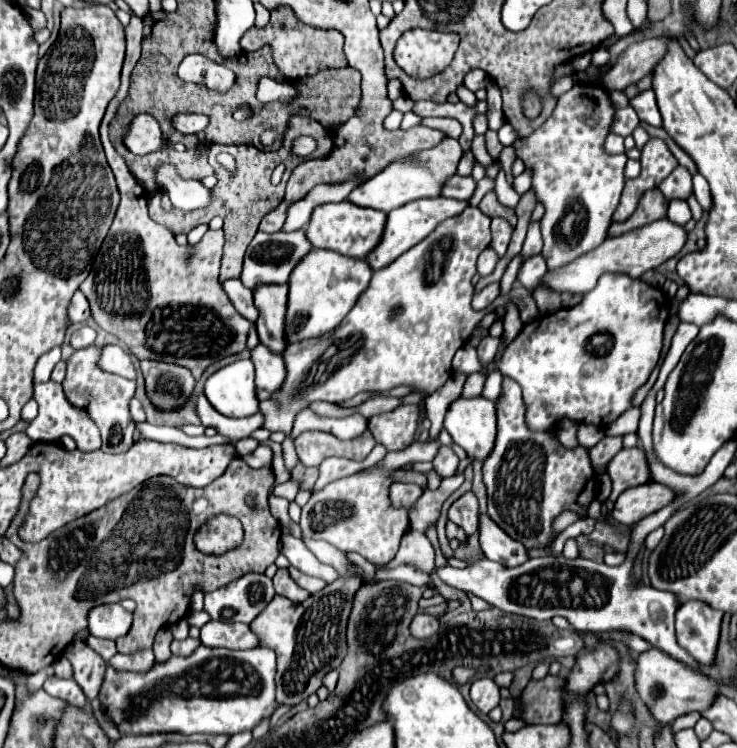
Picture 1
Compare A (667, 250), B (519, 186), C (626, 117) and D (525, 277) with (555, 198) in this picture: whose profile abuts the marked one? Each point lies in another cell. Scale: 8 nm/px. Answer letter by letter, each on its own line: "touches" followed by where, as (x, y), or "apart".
A: touches (578, 256)
B: touches (530, 177)
C: touches (613, 120)
D: touches (545, 260)

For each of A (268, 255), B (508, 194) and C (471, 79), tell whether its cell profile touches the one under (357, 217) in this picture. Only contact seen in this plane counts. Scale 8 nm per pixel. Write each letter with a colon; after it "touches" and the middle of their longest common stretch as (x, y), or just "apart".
A: touches (306, 238)
B: apart
C: apart

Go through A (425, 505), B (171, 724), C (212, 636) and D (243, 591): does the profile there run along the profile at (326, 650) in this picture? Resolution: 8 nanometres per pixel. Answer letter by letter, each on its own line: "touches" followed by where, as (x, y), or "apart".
A: apart
B: touches (275, 671)
C: touches (255, 634)
D: touches (262, 610)

